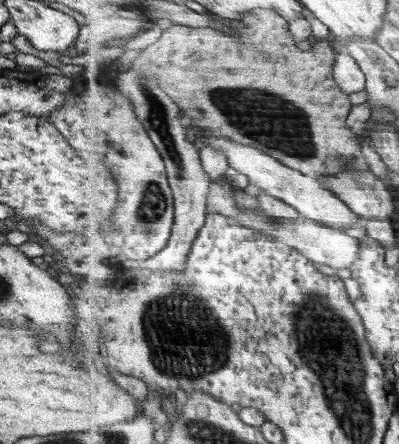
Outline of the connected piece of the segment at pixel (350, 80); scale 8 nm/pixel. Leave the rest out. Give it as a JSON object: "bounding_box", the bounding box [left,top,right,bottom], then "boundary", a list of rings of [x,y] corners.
{"bounding_box":[333,51,366,95],"boundary":[[[338,51],[333,70],[335,82],[348,95],[366,90],[366,76],[358,60],[348,52]]]}

